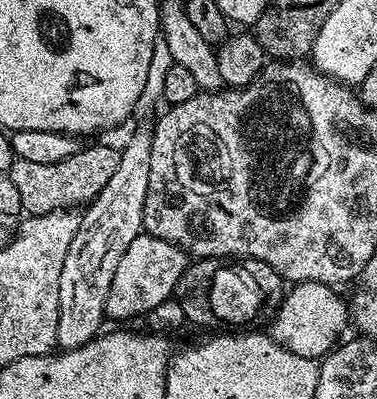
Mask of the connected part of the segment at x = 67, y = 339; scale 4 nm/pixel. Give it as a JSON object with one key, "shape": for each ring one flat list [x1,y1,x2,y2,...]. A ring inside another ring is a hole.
{"shape":[[150,126,139,127,128,137,127,144,119,151,117,170,99,196,86,204,77,237,73,237,73,245,69,245,69,253,65,253,57,309,57,344,64,351,77,349,100,334,113,273,117,273,117,264,125,257,125,249,129,249,143,231,145,193,149,193,151,133]]}

